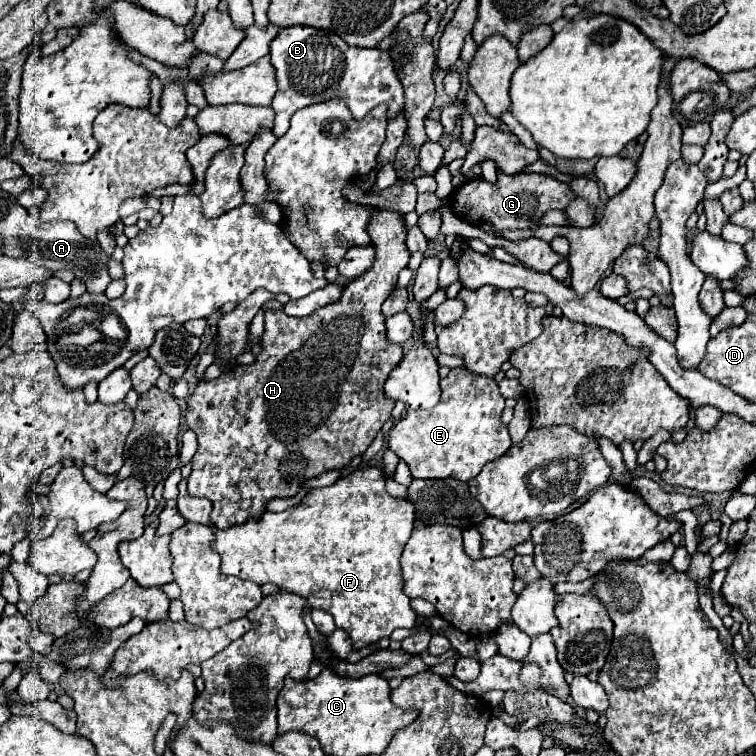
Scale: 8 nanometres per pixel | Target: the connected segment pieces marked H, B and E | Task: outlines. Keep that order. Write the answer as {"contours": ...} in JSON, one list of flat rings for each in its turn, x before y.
{"contours":[[[375,205,375,211,371,213,367,229,369,229,371,243,375,247,375,261,373,261,369,271,365,271,361,277,353,279,351,283,347,283,343,287,341,301,335,301,333,305,325,305,325,307,317,309,315,313,311,313,309,317,301,317,301,319,299,317,289,317,289,315,285,315,281,311,267,311,265,313,265,333,261,337,263,351,255,357,255,363,251,363,251,365,237,365,237,367,229,369,229,373,221,373,221,377,217,377,217,379,201,381,197,385,197,389,193,391,193,395,187,397,187,405,189,405,187,413,185,413,187,427,191,431,195,431,197,441,199,441,199,449,193,455,193,459,191,459,193,473,187,479,189,495,193,495,193,497,207,497,213,503,211,521,215,523,217,529,227,529,229,525,241,525,243,521,247,521,247,517,259,517,265,511,265,503,267,501,271,501,275,497,293,497,293,495,297,495,301,491,303,481,311,479,311,477,315,477,315,475,319,475,323,471,333,471,333,469,347,467,353,457,365,453,365,449,371,445,371,441,379,433,381,425,391,417,391,409,395,407,395,401,389,401,385,397,383,383,389,377,389,373,393,371,393,367,401,361,403,351,401,351,399,345,393,345,393,343,387,341,385,317,381,313,381,305,391,295,391,291,395,289,397,275,399,275,399,271,403,267,407,267,411,253,409,253,409,249,405,245,407,229,405,229,405,221,403,221,401,213,389,211,389,209,383,209,383,207]],[[295,25,283,27,271,41,271,63,277,71,277,93,271,101,275,111,273,135,281,137,289,127,291,115,307,105,343,99,355,119,361,119,369,109,379,103,389,105,387,117,395,117,403,111,403,85,395,75,393,63,387,51,361,49,347,45,339,35,325,29]],[[451,369,451,373,441,379,441,401,429,409,417,409,413,413,407,413,401,421,395,423,395,427,389,431,387,445,389,449,407,463,413,479,459,479,469,481,479,475,479,471,489,463,499,459,509,451,513,445,507,425,501,421,501,411,505,409,505,399,499,393,497,381,493,377,481,377,475,373,469,373,465,369]]]}

